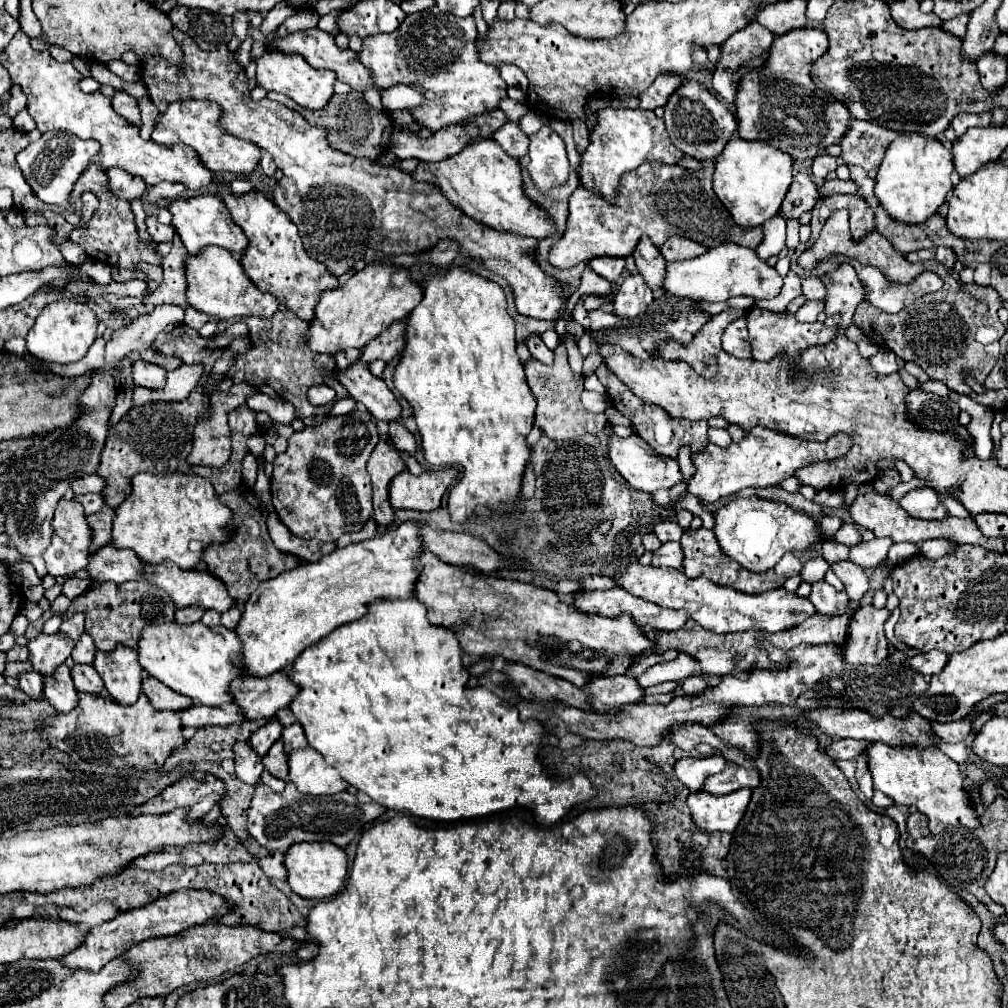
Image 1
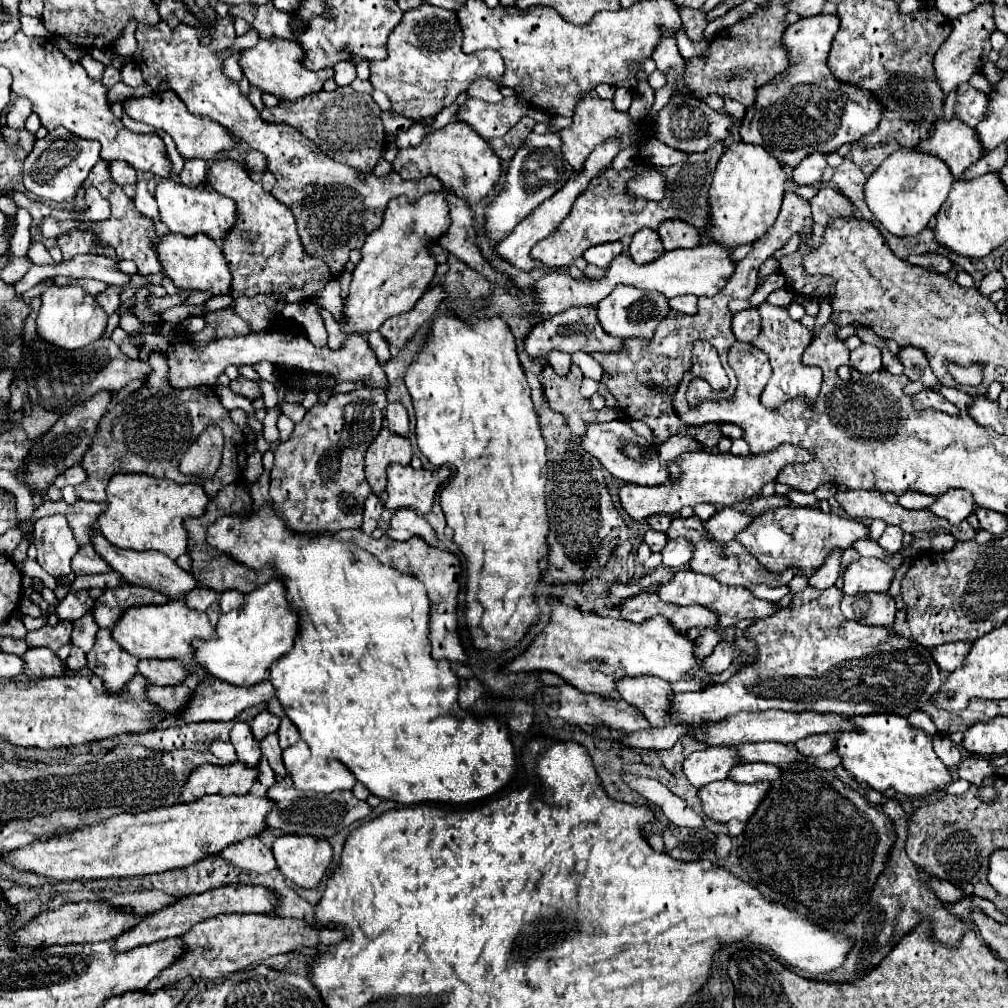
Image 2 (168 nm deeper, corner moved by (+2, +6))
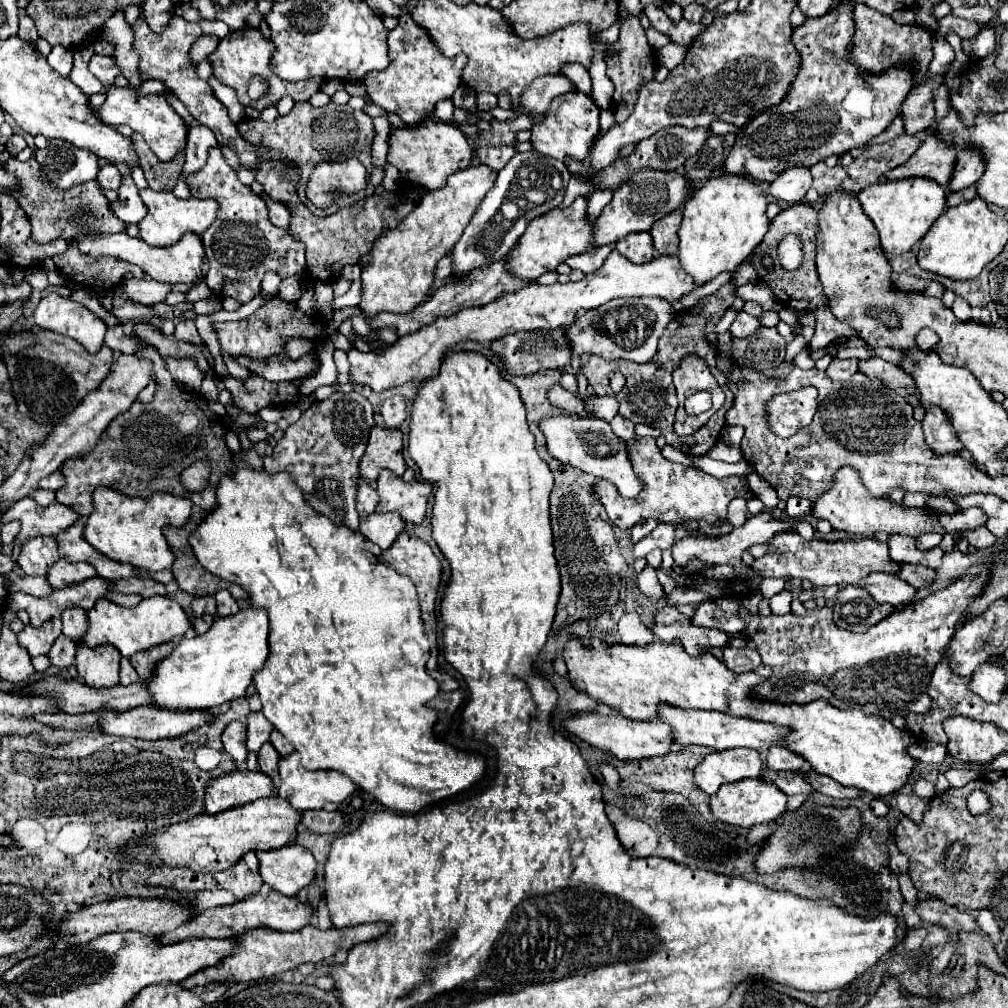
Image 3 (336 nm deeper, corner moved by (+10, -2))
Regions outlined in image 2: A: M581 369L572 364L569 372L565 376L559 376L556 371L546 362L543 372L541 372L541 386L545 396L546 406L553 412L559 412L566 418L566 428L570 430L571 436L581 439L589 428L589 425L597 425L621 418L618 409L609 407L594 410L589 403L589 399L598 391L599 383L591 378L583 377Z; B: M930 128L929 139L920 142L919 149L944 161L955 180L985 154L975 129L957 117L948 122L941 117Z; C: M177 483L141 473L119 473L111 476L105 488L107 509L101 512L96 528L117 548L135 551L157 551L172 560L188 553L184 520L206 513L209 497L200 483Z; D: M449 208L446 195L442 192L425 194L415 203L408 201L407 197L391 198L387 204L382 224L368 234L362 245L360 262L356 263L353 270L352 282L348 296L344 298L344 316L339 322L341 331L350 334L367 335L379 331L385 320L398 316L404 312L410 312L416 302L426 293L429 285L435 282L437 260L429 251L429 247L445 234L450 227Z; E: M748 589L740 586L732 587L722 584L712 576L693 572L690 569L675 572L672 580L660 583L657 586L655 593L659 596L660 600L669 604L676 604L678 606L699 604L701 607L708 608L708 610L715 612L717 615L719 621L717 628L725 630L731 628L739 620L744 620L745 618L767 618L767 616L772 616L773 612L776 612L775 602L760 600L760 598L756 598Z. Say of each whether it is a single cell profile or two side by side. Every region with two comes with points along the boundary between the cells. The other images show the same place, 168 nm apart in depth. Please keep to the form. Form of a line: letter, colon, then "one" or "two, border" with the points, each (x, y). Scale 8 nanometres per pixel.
A: two, border (583, 377), (579, 393), (588, 399)
B: one
C: one
D: one
E: one

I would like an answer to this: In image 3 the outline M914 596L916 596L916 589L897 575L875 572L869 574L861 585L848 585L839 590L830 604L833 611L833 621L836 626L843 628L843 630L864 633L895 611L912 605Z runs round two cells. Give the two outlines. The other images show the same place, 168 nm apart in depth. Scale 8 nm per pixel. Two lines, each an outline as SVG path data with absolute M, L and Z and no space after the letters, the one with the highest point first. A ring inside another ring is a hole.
M880 572L869 574L861 583L872 599L879 603L891 604L897 611L914 603L916 589L897 575Z
M861 585L841 588L831 601L830 607L833 611L834 624L855 633L866 632L897 611L891 604L873 600L872 595Z

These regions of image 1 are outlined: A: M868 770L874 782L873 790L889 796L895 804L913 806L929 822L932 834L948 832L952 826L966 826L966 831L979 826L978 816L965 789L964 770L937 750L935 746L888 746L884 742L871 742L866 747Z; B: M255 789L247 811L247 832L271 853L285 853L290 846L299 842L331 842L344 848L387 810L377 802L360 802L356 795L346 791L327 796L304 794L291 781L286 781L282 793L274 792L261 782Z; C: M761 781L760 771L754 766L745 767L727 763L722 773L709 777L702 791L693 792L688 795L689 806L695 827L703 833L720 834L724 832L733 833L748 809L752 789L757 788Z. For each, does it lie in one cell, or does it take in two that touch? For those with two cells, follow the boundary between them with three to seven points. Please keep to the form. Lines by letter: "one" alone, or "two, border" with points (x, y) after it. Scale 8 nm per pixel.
A: one
B: one
C: two, border (751, 789), (746, 786), (722, 794), (702, 791)

